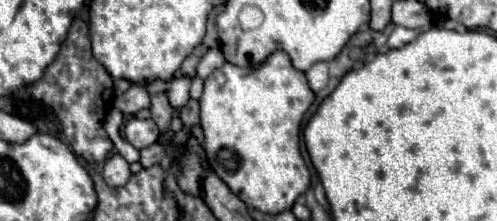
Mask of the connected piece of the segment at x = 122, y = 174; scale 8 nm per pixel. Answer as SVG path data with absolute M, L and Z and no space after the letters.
M113 155L107 159L105 167L103 167L103 179L109 187L121 187L127 183L127 179L131 177L131 171L129 171L129 163L121 157L121 155Z

